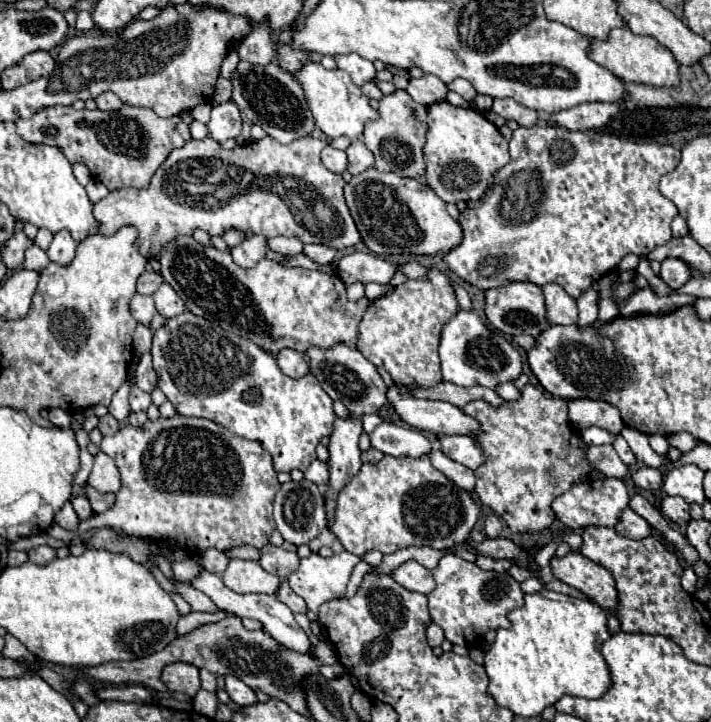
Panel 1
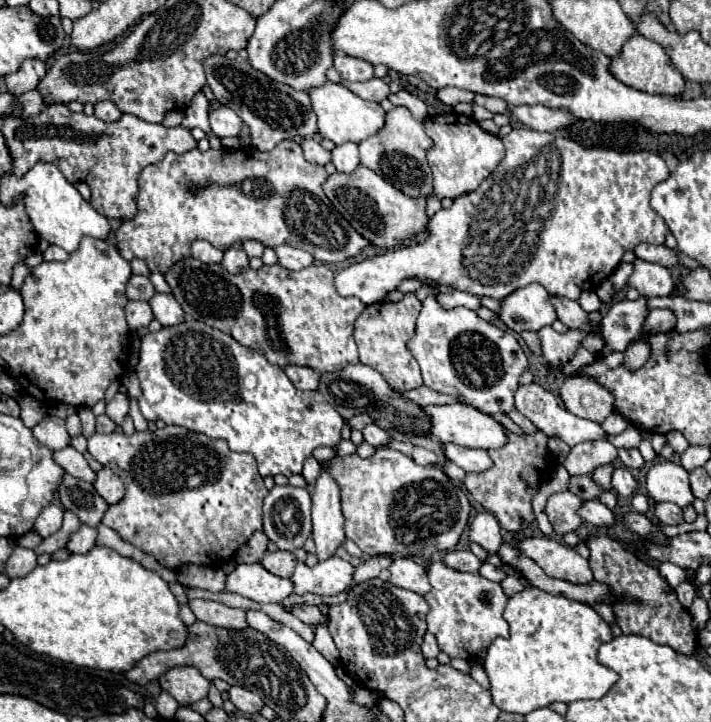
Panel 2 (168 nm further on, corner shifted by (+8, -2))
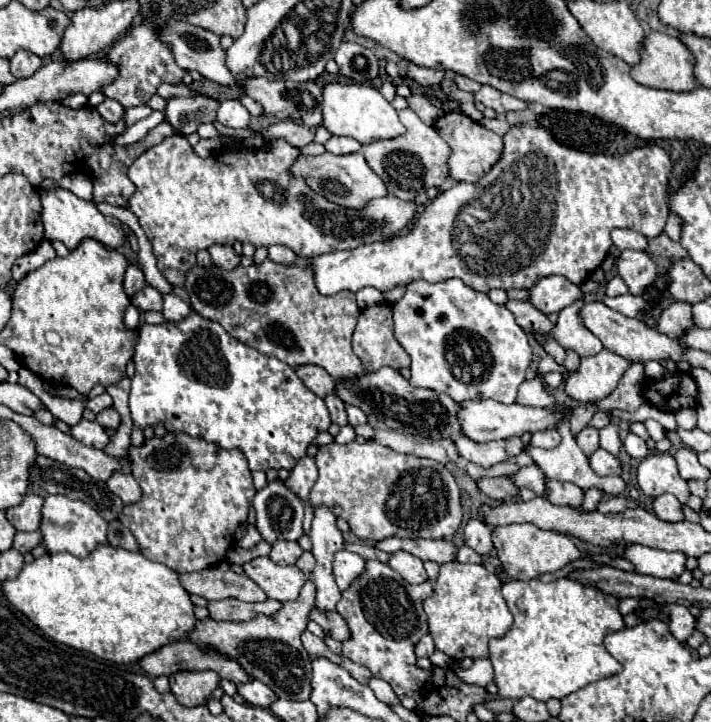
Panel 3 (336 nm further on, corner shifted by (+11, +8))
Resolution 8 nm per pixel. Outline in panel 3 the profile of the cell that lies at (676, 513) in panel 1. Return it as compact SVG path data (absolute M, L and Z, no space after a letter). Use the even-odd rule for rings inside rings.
M664 493L664 495L660 495L660 497L654 499L654 513L662 521L672 521L672 523L684 519L682 503L672 493Z

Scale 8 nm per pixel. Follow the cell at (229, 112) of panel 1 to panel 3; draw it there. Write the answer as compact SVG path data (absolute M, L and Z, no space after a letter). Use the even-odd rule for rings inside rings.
M220 101L216 109L216 121L222 123L224 127L242 129L248 127L250 113L240 105L240 101Z

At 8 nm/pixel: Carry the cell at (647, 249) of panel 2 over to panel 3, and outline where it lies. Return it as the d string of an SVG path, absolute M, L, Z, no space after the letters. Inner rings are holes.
M614 229L612 241L614 241L614 247L618 247L620 251L624 251L624 249L644 251L648 247L648 239L642 233L636 233L630 229Z

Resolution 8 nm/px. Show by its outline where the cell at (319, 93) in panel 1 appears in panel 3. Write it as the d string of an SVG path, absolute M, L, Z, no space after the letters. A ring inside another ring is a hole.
M328 83L322 91L322 117L324 127L332 135L354 137L362 145L372 139L392 139L404 133L404 125L398 121L396 109L386 101L378 89L370 85L344 85L344 83Z

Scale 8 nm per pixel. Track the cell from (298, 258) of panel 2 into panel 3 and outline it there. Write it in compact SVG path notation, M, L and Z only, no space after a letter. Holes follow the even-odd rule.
M272 245L272 247L268 247L268 259L276 261L276 263L292 265L296 261L296 257L298 255L290 247L284 247L284 245Z

